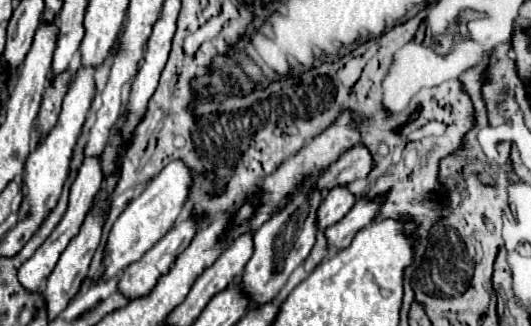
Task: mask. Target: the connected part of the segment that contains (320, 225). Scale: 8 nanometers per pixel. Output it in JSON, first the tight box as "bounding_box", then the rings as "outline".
{"bounding_box":[317,187,355,229],"outline":[[[335,187],[325,195],[325,203],[317,209],[317,229],[327,229],[329,225],[341,221],[349,209],[355,205],[355,197],[347,187]]]}

